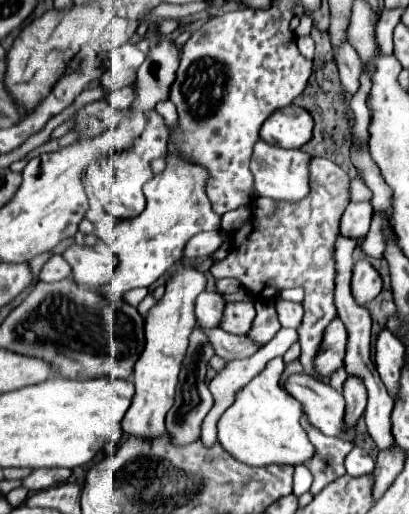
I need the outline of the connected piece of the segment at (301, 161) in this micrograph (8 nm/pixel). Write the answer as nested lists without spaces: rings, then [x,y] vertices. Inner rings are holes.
[[[262,139],[254,145],[250,171],[256,181],[256,191],[262,197],[272,197],[274,201],[300,201],[310,191],[310,155],[300,149],[280,149],[264,143]]]

